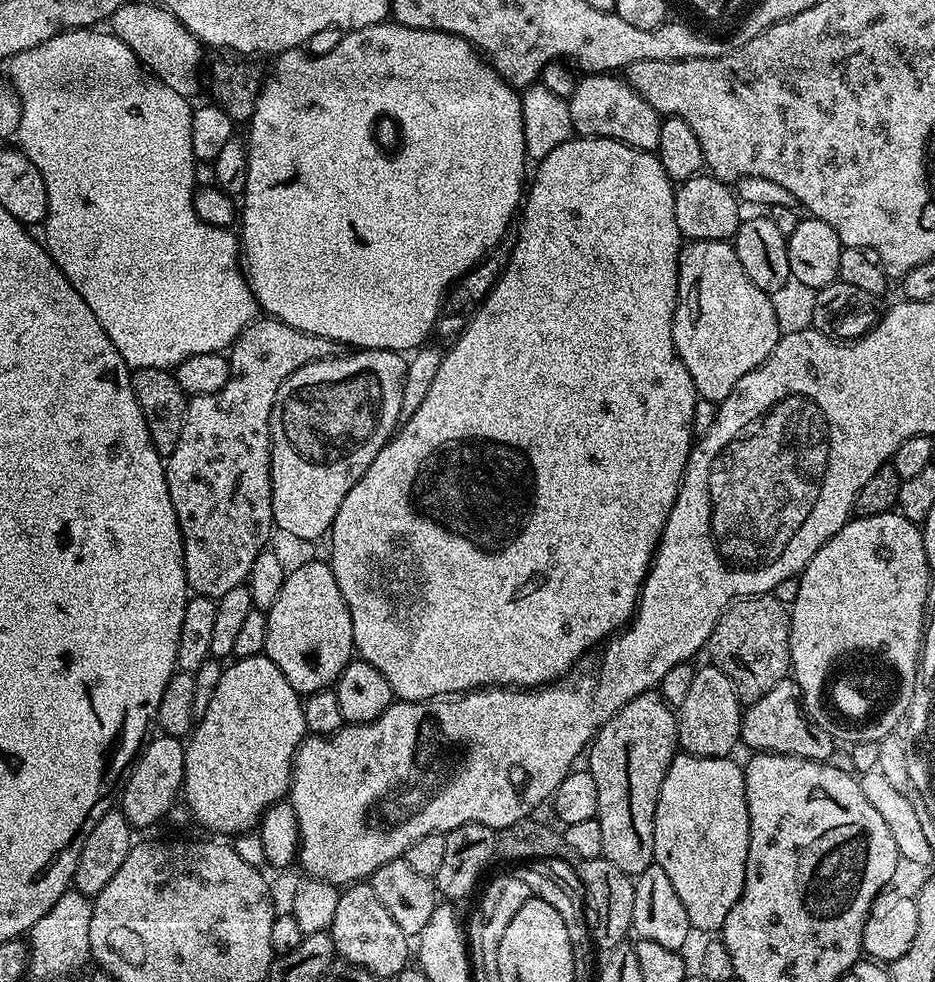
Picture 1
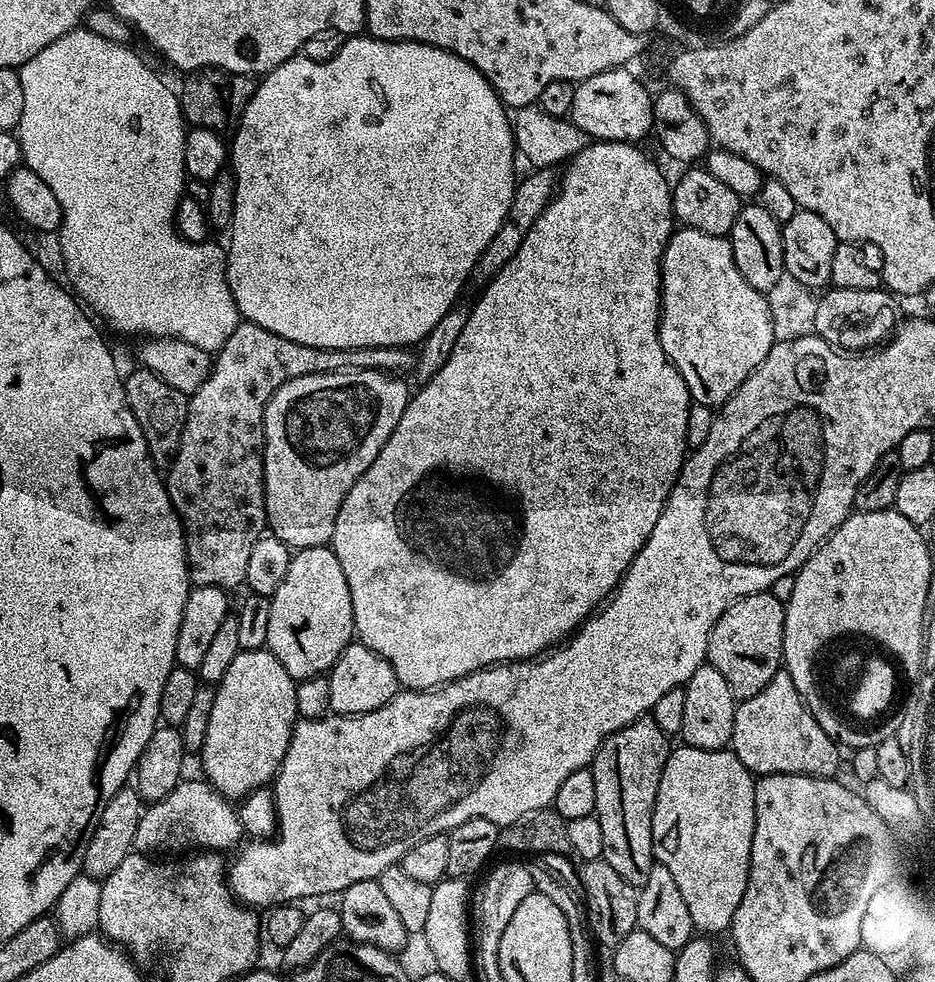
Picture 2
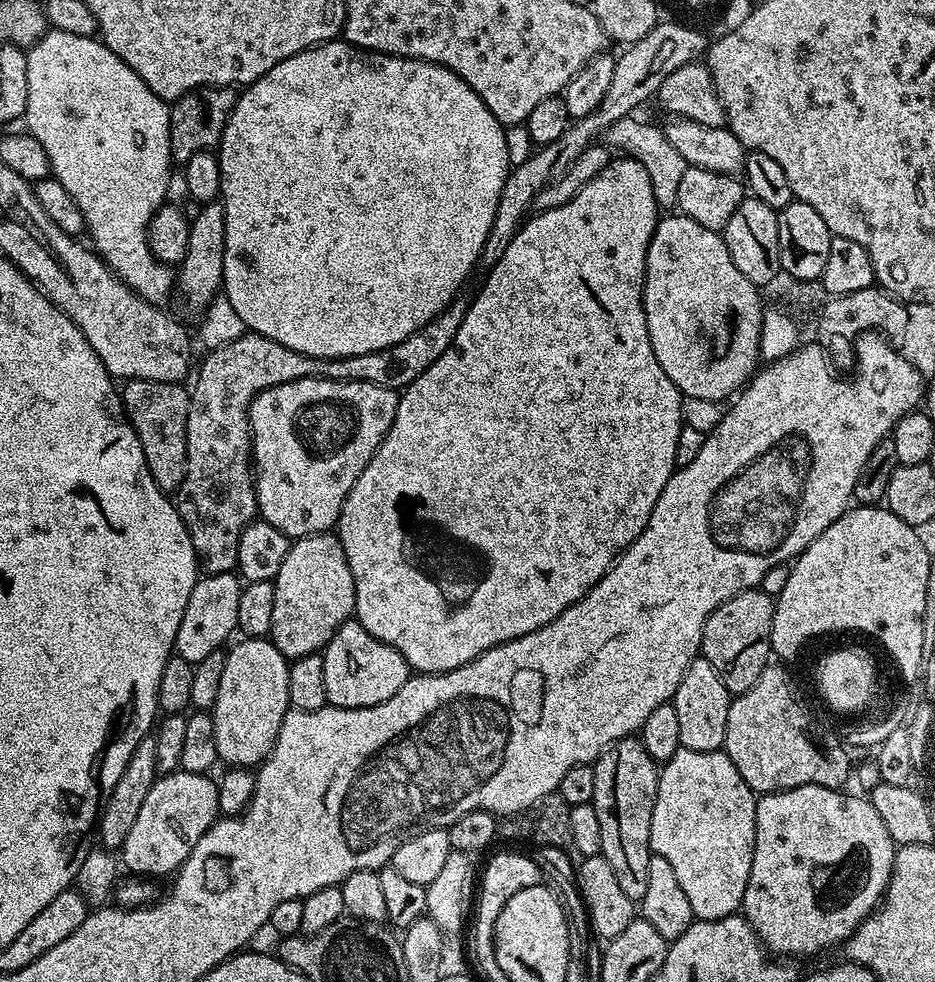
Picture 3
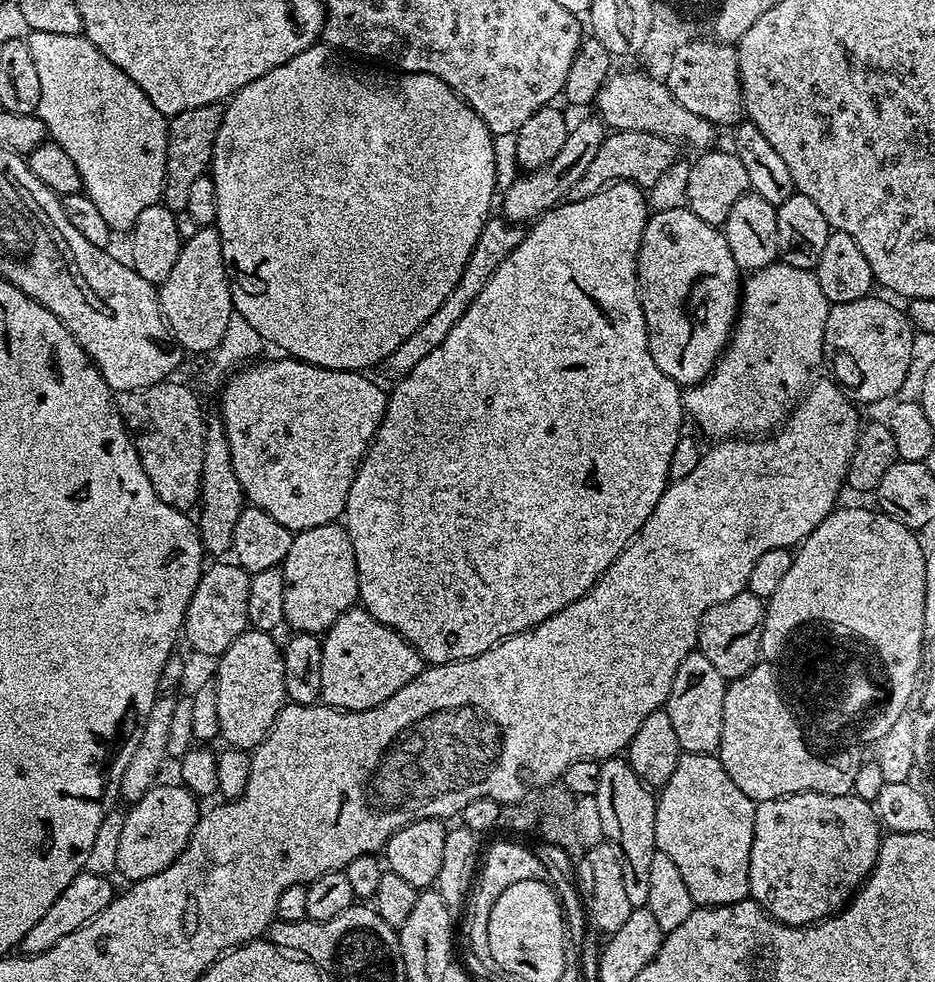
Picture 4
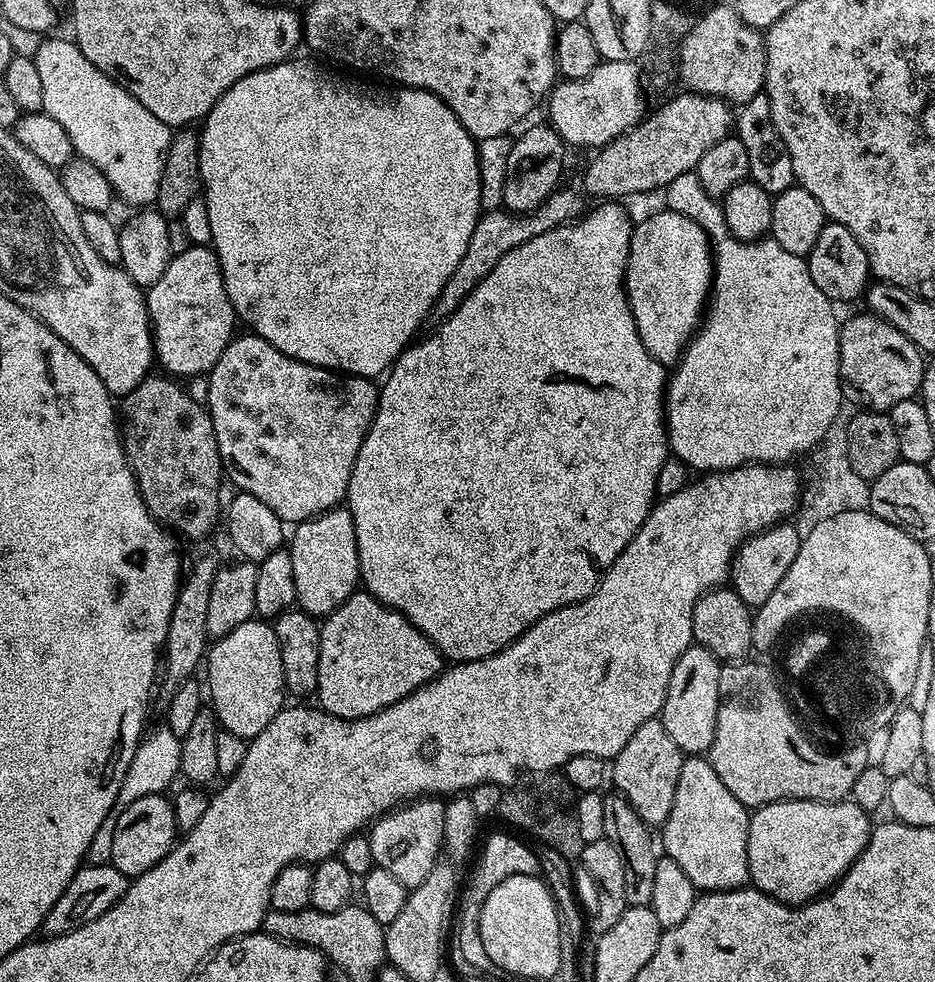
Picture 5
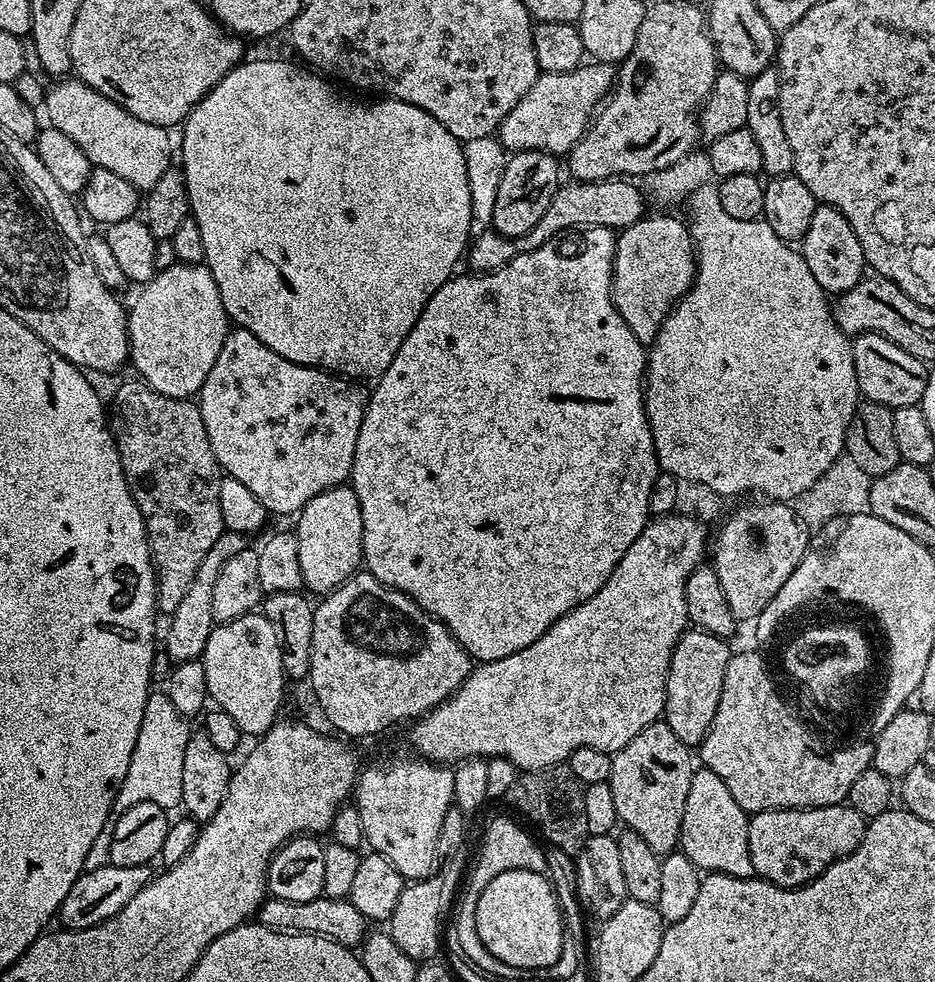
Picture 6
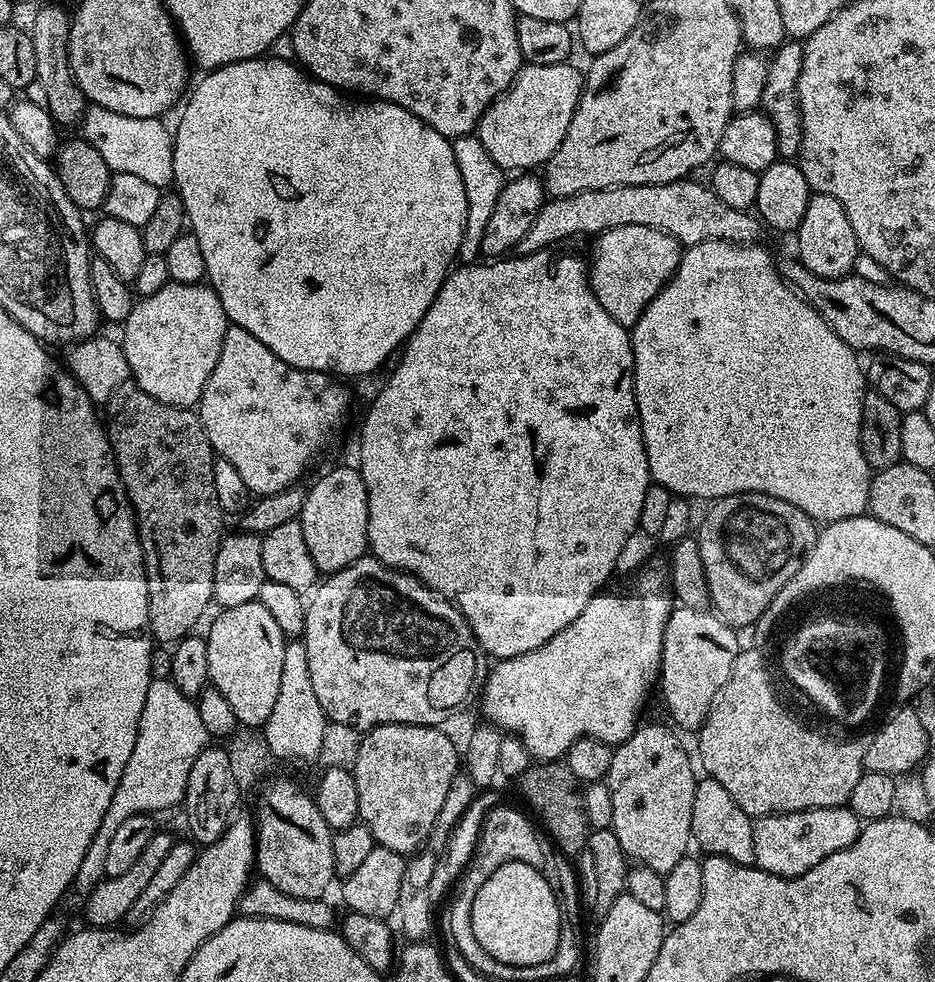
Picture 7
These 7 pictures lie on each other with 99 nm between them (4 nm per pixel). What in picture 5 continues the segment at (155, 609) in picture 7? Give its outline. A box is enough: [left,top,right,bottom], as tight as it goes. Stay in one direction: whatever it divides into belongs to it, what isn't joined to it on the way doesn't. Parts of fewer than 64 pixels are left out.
[118,374,222,540]

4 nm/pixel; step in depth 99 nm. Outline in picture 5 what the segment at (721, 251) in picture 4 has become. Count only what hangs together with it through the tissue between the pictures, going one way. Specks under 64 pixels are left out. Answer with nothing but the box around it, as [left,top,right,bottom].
[624,210,714,366]

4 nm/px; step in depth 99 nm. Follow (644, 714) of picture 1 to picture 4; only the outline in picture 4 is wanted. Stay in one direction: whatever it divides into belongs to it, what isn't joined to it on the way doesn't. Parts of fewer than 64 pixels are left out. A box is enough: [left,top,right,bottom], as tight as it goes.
[595,758,658,909]

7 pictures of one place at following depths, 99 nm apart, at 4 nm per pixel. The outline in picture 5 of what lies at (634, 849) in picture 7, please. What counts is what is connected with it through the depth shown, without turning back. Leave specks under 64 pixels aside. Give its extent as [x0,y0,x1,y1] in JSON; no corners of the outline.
[610,718,685,826]

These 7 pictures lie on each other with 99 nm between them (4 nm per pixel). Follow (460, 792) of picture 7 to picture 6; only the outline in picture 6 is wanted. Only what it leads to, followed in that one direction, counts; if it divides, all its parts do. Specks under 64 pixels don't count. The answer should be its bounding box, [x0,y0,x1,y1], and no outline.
[390,806,468,962]

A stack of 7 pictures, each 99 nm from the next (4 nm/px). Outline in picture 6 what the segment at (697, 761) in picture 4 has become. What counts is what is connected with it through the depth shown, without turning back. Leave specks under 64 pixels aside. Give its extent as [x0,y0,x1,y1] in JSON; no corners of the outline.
[679,766,756,878]

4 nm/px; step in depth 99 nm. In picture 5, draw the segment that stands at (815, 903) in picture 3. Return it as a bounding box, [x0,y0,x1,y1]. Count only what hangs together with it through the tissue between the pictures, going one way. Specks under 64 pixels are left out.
[748,799,869,904]

